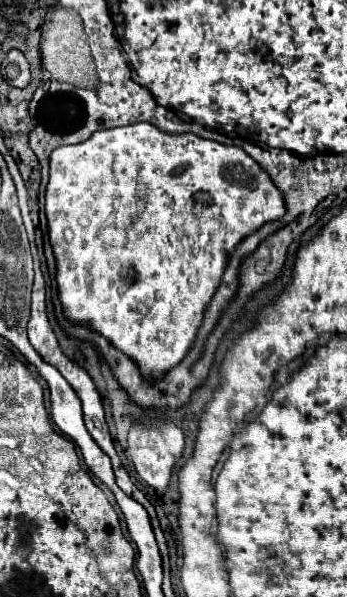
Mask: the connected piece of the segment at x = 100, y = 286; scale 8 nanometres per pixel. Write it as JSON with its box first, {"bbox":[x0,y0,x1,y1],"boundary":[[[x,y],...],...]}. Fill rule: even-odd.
{"bbox":[45,122,287,382],"boundary":[[[143,122],[143,124],[129,124],[123,128],[99,130],[81,144],[55,148],[51,152],[51,172],[49,172],[49,184],[45,190],[45,214],[47,214],[47,226],[49,226],[49,242],[51,242],[55,262],[57,262],[57,290],[59,290],[63,314],[69,322],[85,324],[93,332],[105,336],[117,350],[121,350],[139,366],[139,372],[143,374],[147,382],[163,380],[165,374],[175,364],[179,364],[185,358],[185,352],[195,344],[197,332],[203,324],[205,310],[221,282],[221,276],[237,244],[243,238],[257,232],[263,224],[283,218],[285,210],[287,208],[285,208],[281,190],[273,184],[267,170],[263,170],[243,148],[219,144],[215,140],[205,140],[191,132],[167,134],[167,132],[161,132],[157,126],[153,126],[151,122]],[[205,174],[211,174],[211,178],[205,180]],[[193,194],[211,194],[211,204],[207,206],[197,204],[193,200]]]}

